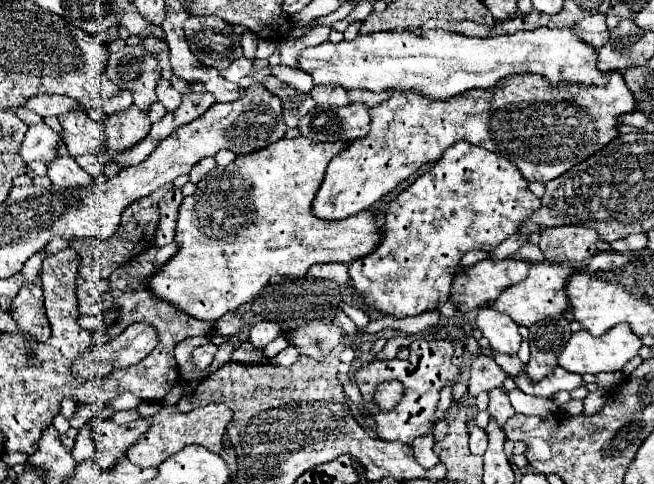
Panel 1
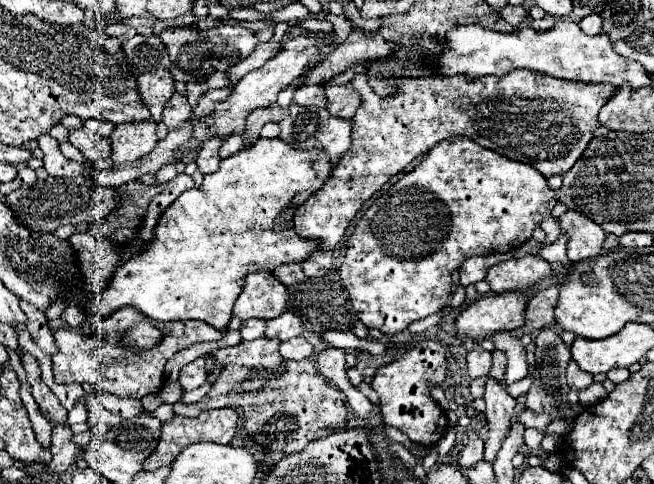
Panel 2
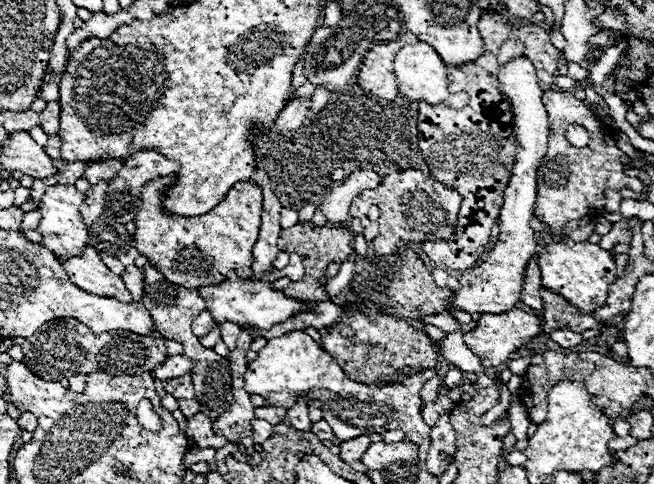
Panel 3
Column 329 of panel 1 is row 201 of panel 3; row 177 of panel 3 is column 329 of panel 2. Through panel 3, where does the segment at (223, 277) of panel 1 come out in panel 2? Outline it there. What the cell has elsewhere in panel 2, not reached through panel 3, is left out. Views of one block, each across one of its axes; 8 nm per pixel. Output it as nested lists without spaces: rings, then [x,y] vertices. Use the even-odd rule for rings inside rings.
[[[258,138],[252,146],[240,150],[238,154],[226,158],[220,162],[220,168],[216,172],[212,172],[210,176],[204,176],[204,182],[202,186],[194,186],[192,190],[186,190],[184,194],[180,194],[158,218],[158,224],[154,228],[154,238],[146,244],[142,244],[140,252],[130,256],[130,260],[122,262],[114,276],[110,278],[110,282],[106,284],[106,288],[100,292],[100,294],[92,294],[88,300],[82,300],[82,302],[76,302],[76,306],[80,306],[80,310],[86,314],[86,316],[95,315],[97,313],[102,316],[110,316],[114,310],[118,308],[124,308],[124,306],[132,306],[136,308],[138,312],[142,312],[146,318],[150,320],[158,320],[158,322],[170,322],[170,320],[202,320],[210,326],[214,326],[216,330],[226,330],[228,322],[230,322],[230,316],[232,316],[232,306],[234,306],[234,300],[238,298],[238,294],[242,292],[242,284],[244,284],[244,276],[248,272],[256,272],[256,270],[266,270],[266,272],[272,272],[278,264],[290,264],[290,262],[302,262],[308,258],[308,254],[312,250],[318,250],[318,244],[314,244],[312,240],[304,240],[300,238],[294,230],[292,230],[292,224],[288,222],[288,232],[286,236],[278,236],[272,232],[272,226],[274,226],[274,220],[276,216],[292,202],[296,200],[296,204],[302,204],[308,196],[312,196],[312,192],[316,192],[318,188],[322,188],[324,180],[330,176],[330,158],[326,156],[326,152],[322,150],[294,150],[292,146],[284,144],[282,140],[274,138],[274,140],[268,140],[268,138]]]

